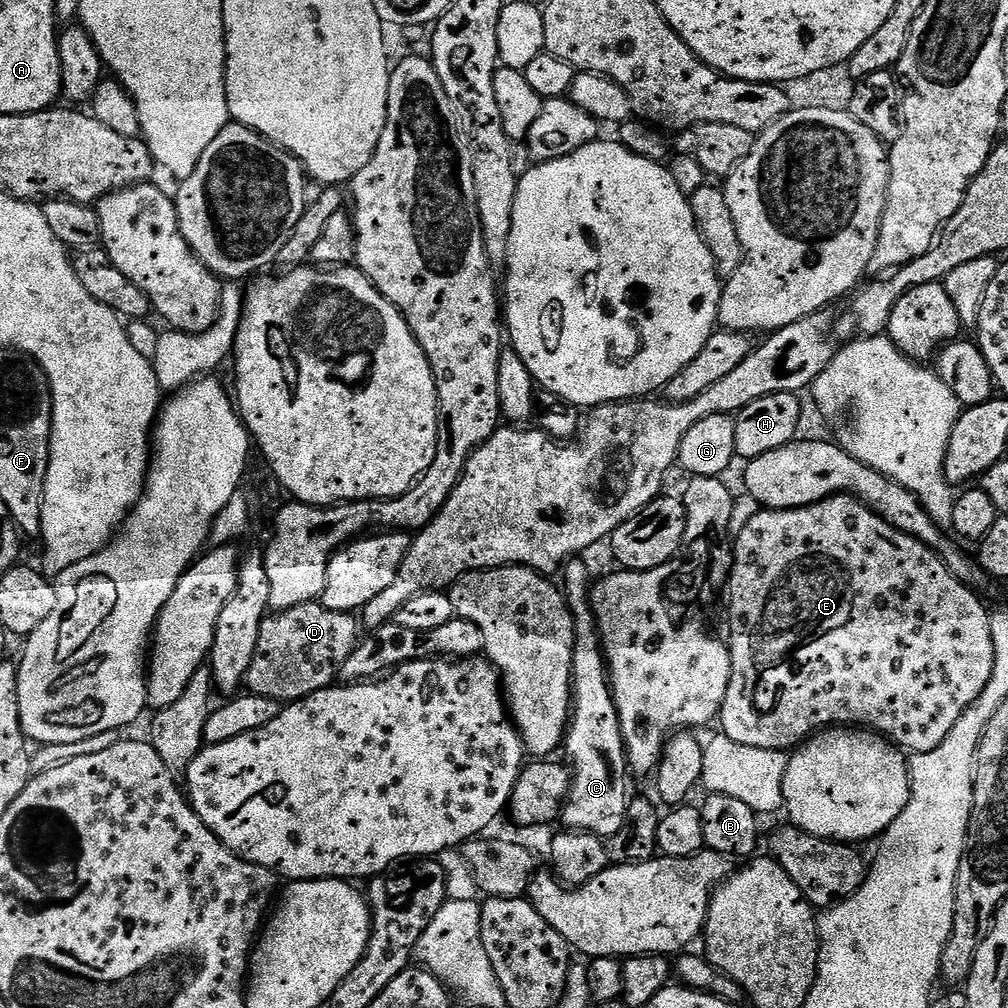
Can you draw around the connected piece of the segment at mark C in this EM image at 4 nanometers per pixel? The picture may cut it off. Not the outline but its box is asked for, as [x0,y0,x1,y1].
[562,558,630,838]

